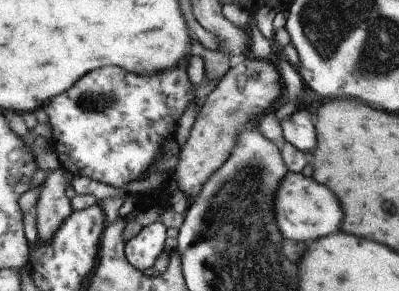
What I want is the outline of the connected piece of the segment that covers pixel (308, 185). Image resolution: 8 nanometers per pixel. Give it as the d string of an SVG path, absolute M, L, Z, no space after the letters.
M289 170L275 194L276 222L280 222L280 230L286 238L298 242L312 242L316 238L338 232L342 226L344 212L336 194L330 188L312 180L314 178L306 178L304 174L294 174Z

